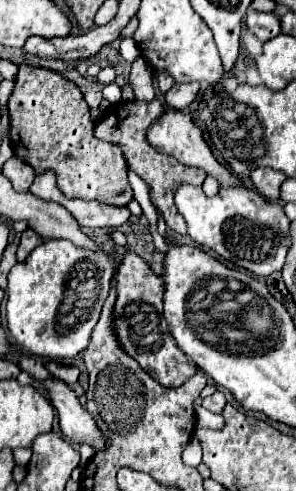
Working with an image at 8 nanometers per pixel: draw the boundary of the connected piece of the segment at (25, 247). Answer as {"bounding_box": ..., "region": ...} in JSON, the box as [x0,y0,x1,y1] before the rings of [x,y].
{"bounding_box":[17,229,43,261],"region":[[[25,229],[21,233],[21,243],[19,243],[19,249],[17,249],[17,259],[23,261],[37,245],[41,245],[43,239],[33,231],[33,229]]]}

